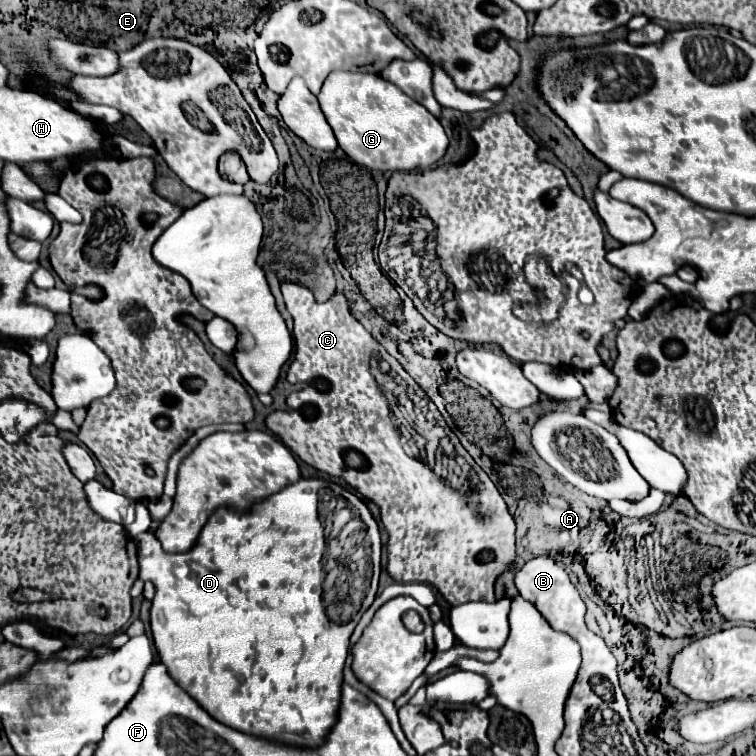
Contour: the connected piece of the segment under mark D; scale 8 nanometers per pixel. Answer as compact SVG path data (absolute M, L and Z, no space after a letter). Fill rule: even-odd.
M300 478L298 482L282 488L280 492L264 498L262 502L252 504L250 510L234 510L230 506L220 506L204 524L196 544L192 550L184 554L168 554L160 548L155 533L142 532L134 538L138 549L138 562L140 562L140 578L150 580L156 586L156 596L152 600L150 610L150 626L154 644L158 648L160 662L168 666L172 678L184 688L190 690L190 696L196 698L200 706L206 706L206 712L214 718L220 718L222 724L236 728L240 732L262 736L268 740L280 740L284 744L306 744L308 748L316 748L324 742L324 736L336 724L338 706L340 706L340 686L342 686L342 668L346 660L346 646L350 644L352 630L358 622L346 622L344 626L336 626L328 614L324 614L322 601L322 584L324 582L323 556L326 542L324 542L324 528L318 518L318 494L324 486L334 486L320 478Z

